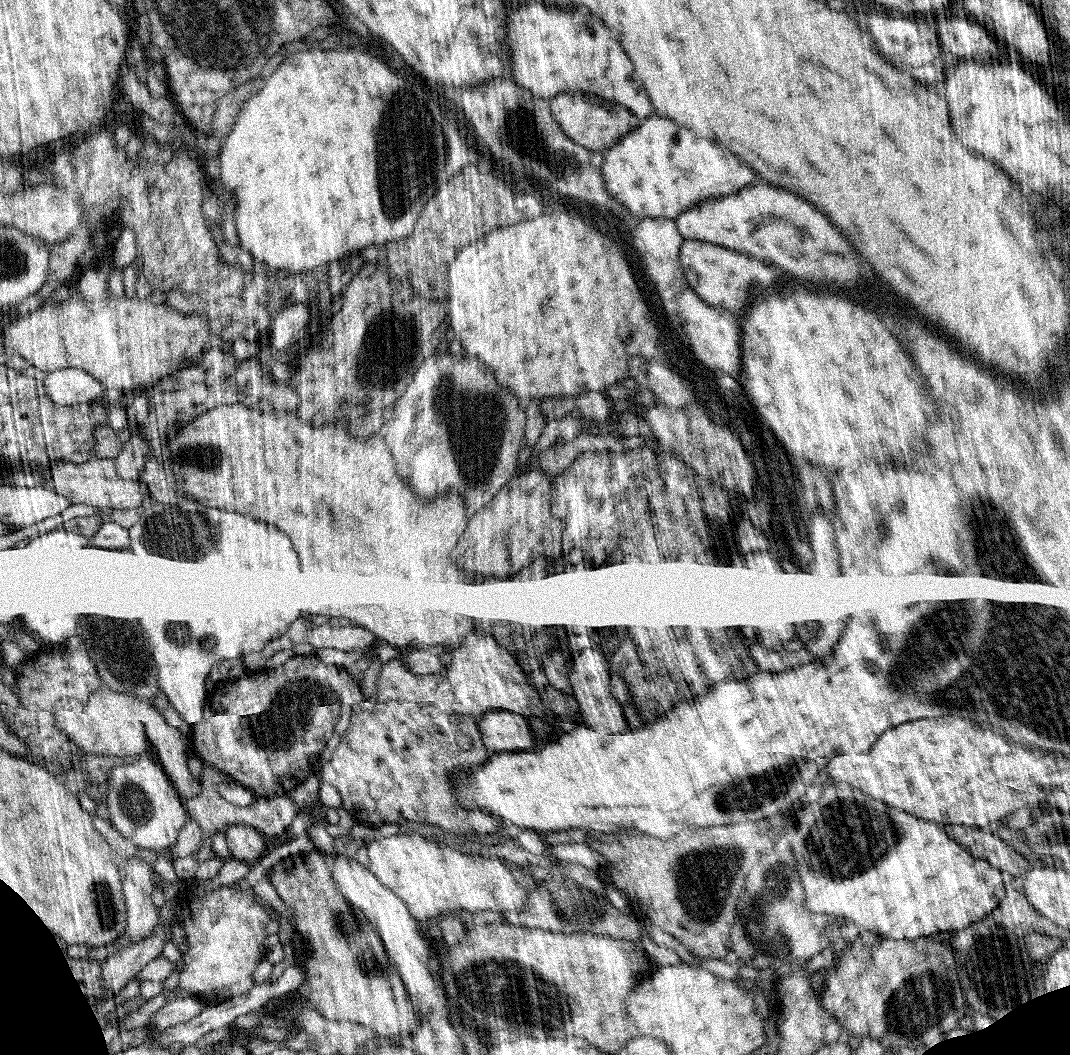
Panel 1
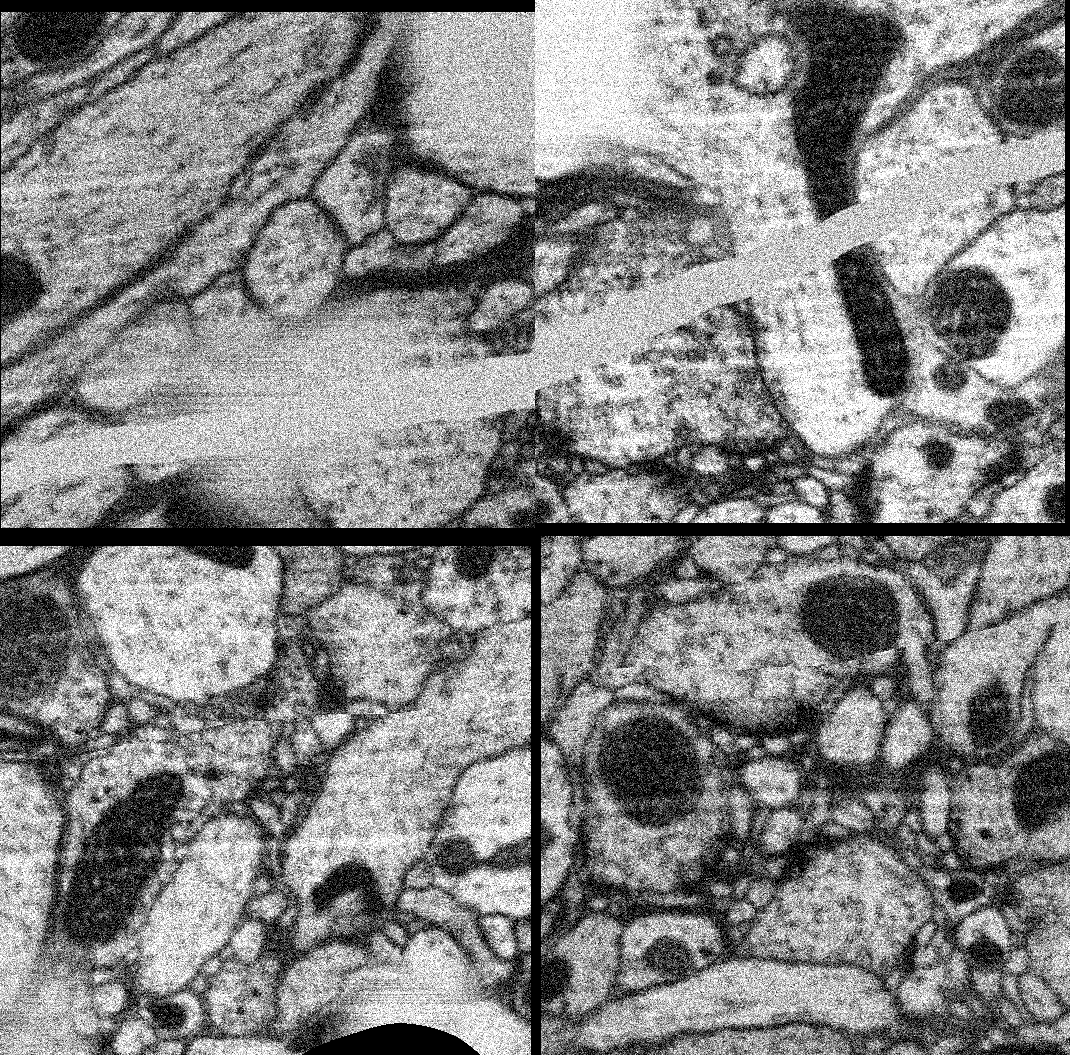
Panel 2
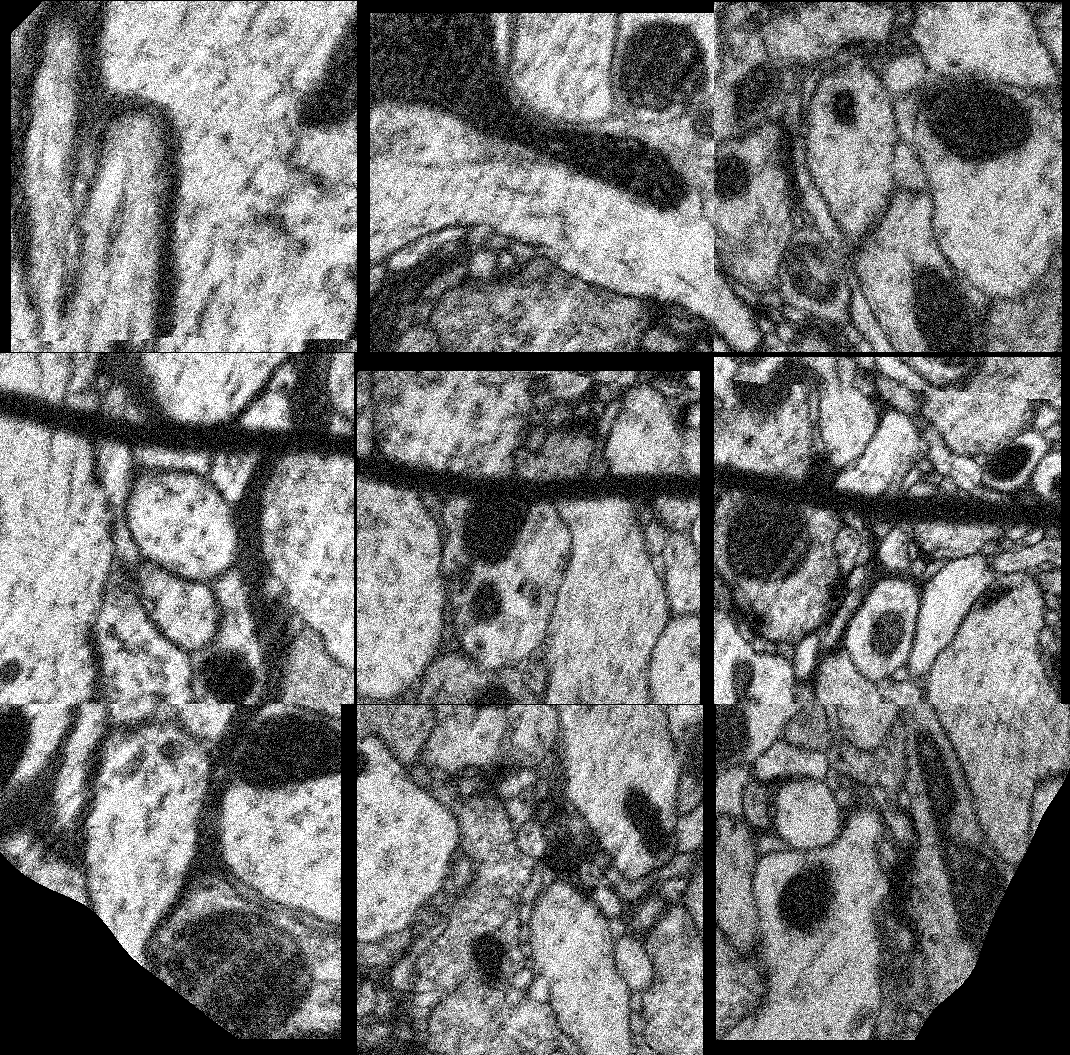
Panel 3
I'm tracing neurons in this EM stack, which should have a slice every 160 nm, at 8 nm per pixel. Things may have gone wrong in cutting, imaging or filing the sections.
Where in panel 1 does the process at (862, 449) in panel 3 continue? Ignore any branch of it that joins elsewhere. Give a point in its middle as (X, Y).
(425, 876)

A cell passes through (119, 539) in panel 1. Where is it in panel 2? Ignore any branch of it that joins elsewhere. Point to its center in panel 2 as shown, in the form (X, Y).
(500, 935)

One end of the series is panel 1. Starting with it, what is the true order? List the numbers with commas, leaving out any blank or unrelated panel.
1, 3, 2

